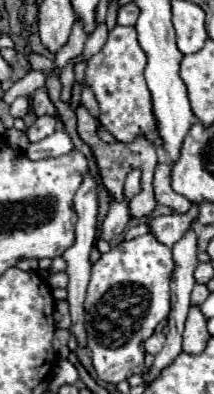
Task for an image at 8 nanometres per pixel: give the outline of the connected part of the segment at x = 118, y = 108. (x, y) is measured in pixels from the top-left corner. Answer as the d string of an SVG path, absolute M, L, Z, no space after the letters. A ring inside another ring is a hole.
M116 24L116 28L108 34L104 48L88 60L84 84L90 86L92 92L96 94L96 100L100 104L100 124L104 124L116 136L118 142L132 142L132 138L144 134L156 148L160 148L160 142L156 142L156 122L152 122L152 100L148 94L148 86L144 82L144 62L146 58L144 50L140 50L136 30Z

